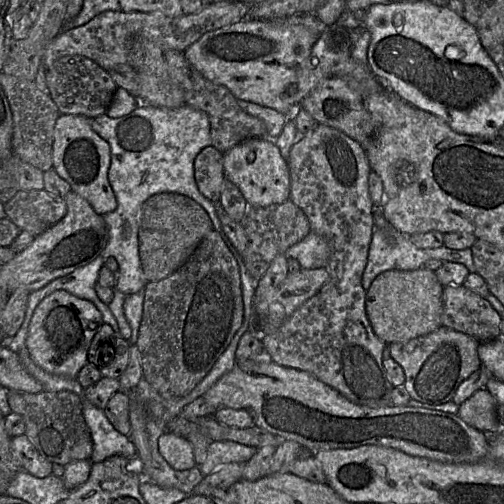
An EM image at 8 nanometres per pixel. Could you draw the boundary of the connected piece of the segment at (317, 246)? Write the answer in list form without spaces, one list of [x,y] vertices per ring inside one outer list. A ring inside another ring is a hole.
[[[310,231],[303,240],[287,250],[286,256],[296,259],[301,268],[314,269],[326,267],[330,252],[328,243],[316,233]]]

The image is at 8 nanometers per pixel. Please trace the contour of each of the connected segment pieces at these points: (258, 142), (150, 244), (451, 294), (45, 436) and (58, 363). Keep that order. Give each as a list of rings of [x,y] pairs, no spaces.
[[[263,138],[247,139],[223,154],[224,178],[235,184],[249,206],[266,207],[290,198],[290,173],[275,142]]]
[[[171,190],[150,196],[142,206],[138,231],[139,257],[148,282],[160,281],[179,269],[212,229],[208,213],[190,197]]]
[[[464,285],[444,286],[442,301],[442,326],[464,333],[480,343],[501,336],[500,324],[502,318],[485,298],[466,288]]]
[[[8,390],[8,403],[12,410],[22,416],[25,435],[39,452],[52,464],[66,466],[78,460],[89,460],[93,442],[84,418],[83,404],[71,391],[28,393]]]
[[[65,290],[55,291],[38,304],[32,315],[26,338],[29,355],[47,373],[76,378],[88,363],[91,341],[103,323],[102,315],[93,303]]]

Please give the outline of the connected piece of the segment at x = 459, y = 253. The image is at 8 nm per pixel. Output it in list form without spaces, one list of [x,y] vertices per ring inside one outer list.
[[[387,225],[385,228],[375,228],[369,246],[367,265],[362,276],[362,287],[367,291],[373,280],[384,271],[419,269],[430,259],[461,263],[470,273],[476,273],[471,248],[454,250],[443,245],[438,248],[420,249],[411,242],[409,235],[402,234],[392,225]]]

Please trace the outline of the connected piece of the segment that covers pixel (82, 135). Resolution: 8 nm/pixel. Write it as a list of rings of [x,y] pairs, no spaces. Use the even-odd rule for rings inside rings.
[[[60,115],[54,126],[53,169],[100,215],[114,211],[117,199],[108,180],[110,146],[91,127],[91,119],[81,115]]]

